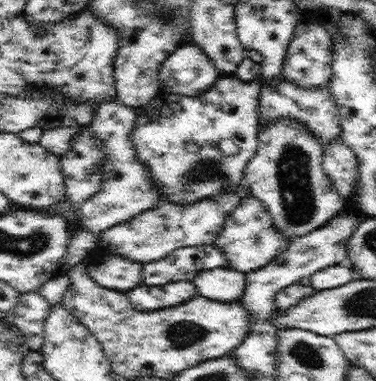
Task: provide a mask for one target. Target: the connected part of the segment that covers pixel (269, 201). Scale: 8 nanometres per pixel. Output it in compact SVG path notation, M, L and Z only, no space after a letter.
M282 117L282 120L274 122L272 126L261 126L260 141L258 155L249 163L249 168L246 170L243 183L252 190L252 193L256 198L265 203L277 222L277 228L285 235L289 244L290 241L293 242L300 237L309 237L314 230L324 227L324 225L332 220L334 216L344 211L344 205L346 205L347 199L342 198L342 195L334 190L333 181L329 178L329 174L325 172L324 168L324 149L320 142L318 142L318 138L314 138L314 132L310 132L310 128L308 128L306 124L302 124L300 120L296 120L296 117Z

